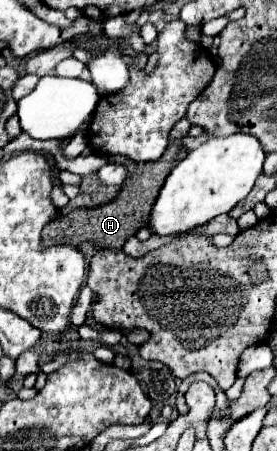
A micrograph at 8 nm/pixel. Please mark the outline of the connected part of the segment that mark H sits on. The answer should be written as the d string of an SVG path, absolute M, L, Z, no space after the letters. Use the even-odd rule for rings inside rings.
M173 139L169 143L169 147L165 149L163 157L155 163L135 163L135 161L129 161L125 157L111 157L111 161L115 163L121 163L121 165L127 165L127 181L123 181L121 185L121 191L117 193L117 197L109 203L103 203L99 207L93 207L93 209L71 209L71 213L51 221L41 237L43 237L43 245L49 247L49 245L59 245L59 243L71 243L71 245L81 245L83 241L91 241L99 247L111 247L111 249L121 249L123 243L137 233L137 229L141 227L147 227L149 223L149 213L151 213L151 207L167 179L167 175L171 173L171 169L177 165L177 161L181 161L183 157L187 155L187 149L183 147L181 139Z

